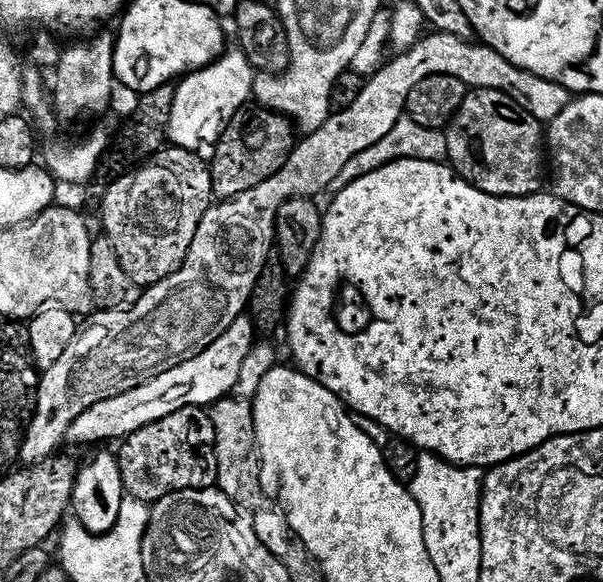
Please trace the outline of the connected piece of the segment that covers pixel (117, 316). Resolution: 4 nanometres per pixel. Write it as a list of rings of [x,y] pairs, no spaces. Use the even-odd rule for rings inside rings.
[[[428,32],[418,44],[397,56],[393,61],[388,60],[373,76],[366,78],[361,95],[357,95],[352,105],[332,112],[321,128],[306,134],[296,144],[285,167],[281,167],[273,179],[265,179],[265,183],[261,183],[261,187],[253,187],[253,191],[245,191],[212,204],[201,219],[201,227],[197,227],[197,235],[193,235],[193,247],[189,247],[185,263],[173,275],[169,275],[169,279],[146,286],[133,308],[95,311],[84,320],[88,320],[84,325],[82,322],[78,326],[73,343],[65,347],[65,355],[42,370],[35,414],[23,436],[23,446],[19,452],[19,461],[24,466],[30,467],[38,461],[48,461],[56,456],[62,450],[59,448],[65,445],[67,432],[69,427],[73,427],[77,415],[89,411],[93,403],[105,403],[105,399],[125,395],[125,391],[133,391],[141,387],[141,383],[149,383],[149,379],[157,379],[157,375],[165,375],[165,371],[173,371],[173,367],[181,367],[181,363],[189,363],[189,359],[213,347],[213,343],[217,343],[217,339],[221,339],[221,335],[233,327],[236,319],[248,312],[253,287],[257,279],[261,279],[268,261],[272,260],[277,245],[275,224],[281,209],[298,197],[318,198],[318,193],[334,186],[337,175],[345,171],[345,163],[361,155],[361,151],[369,151],[369,147],[381,143],[381,139],[385,139],[385,135],[389,135],[389,131],[393,131],[393,127],[397,127],[399,120],[404,117],[409,95],[413,87],[421,83],[421,79],[429,79],[433,75],[453,75],[453,79],[461,79],[461,83],[465,83],[471,91],[492,89],[508,93],[518,105],[529,111],[529,115],[533,115],[533,119],[544,123],[557,119],[557,115],[561,115],[573,100],[573,94],[565,87],[518,69],[488,45],[457,39],[457,35]]]

